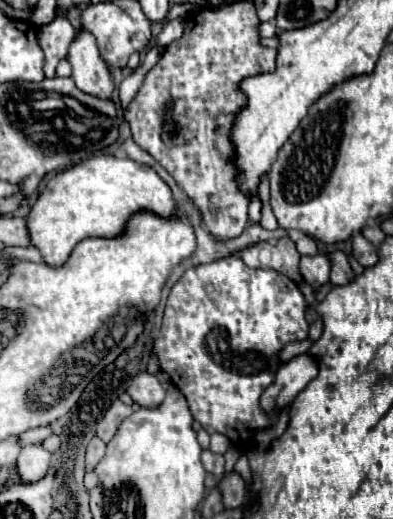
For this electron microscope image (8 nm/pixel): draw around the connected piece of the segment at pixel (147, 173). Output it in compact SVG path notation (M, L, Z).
M97 155L53 175L39 193L27 215L27 231L43 263L61 267L73 247L85 237L115 237L123 231L135 211L153 211L161 217L175 217L177 205L165 181L147 165L113 155Z

